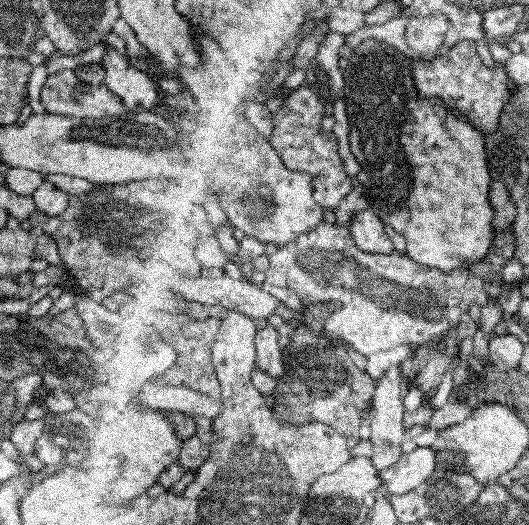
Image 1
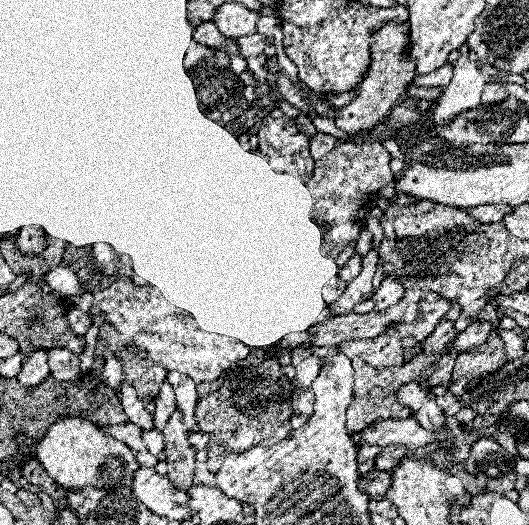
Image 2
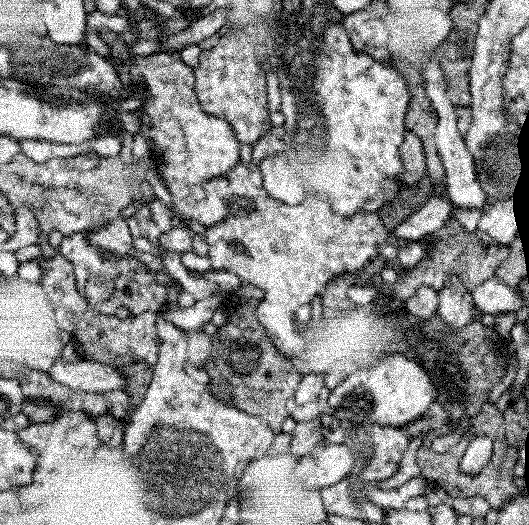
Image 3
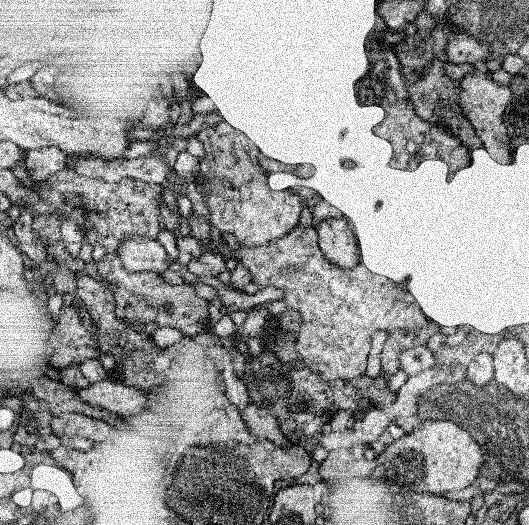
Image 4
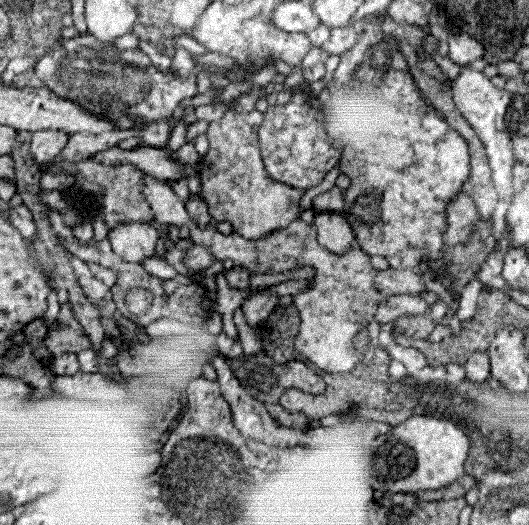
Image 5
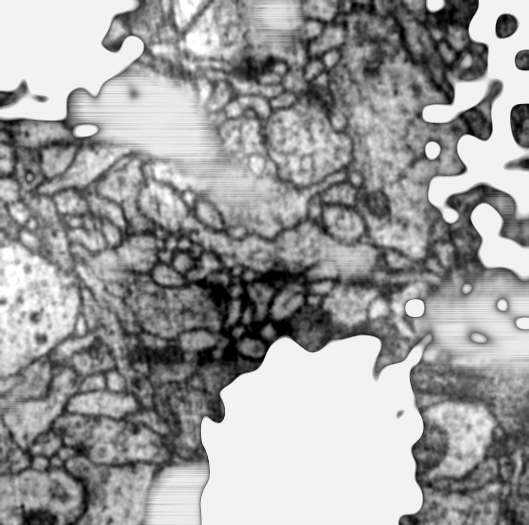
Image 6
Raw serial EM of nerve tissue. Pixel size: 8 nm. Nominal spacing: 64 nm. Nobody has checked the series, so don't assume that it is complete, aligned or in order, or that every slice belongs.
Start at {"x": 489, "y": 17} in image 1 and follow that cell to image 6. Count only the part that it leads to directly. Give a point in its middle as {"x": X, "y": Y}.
{"x": 459, "y": 37}

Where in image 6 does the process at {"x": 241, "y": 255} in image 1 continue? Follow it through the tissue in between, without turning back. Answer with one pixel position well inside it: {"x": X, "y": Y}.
{"x": 207, "y": 264}

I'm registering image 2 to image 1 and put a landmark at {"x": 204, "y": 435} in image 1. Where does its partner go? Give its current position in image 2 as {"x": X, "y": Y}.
{"x": 357, "y": 469}

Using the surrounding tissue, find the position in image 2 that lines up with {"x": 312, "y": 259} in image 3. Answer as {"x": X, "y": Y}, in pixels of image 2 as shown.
{"x": 178, "y": 329}

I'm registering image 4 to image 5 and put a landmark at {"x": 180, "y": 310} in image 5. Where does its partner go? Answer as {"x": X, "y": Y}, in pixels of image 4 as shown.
{"x": 182, "y": 318}

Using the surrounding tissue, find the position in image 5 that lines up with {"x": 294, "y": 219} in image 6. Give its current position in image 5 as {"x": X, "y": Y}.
{"x": 281, "y": 218}

